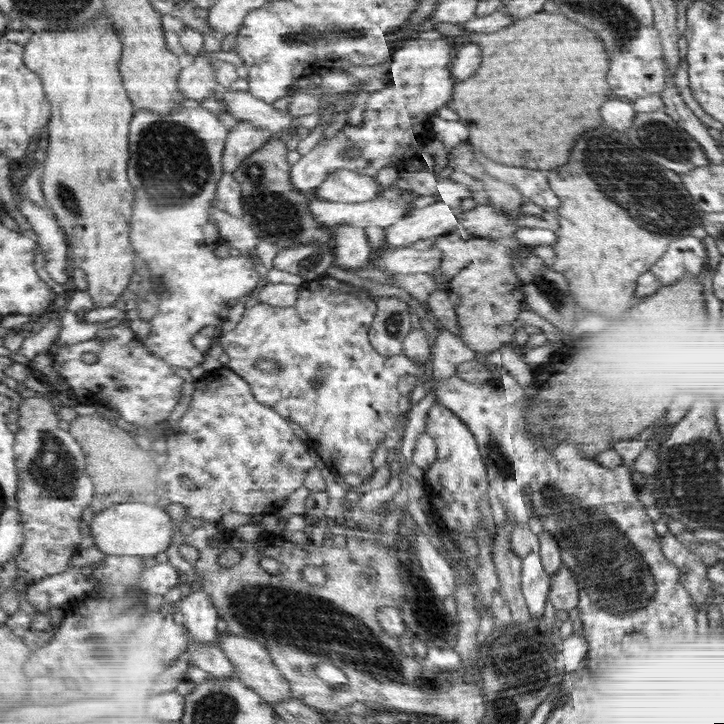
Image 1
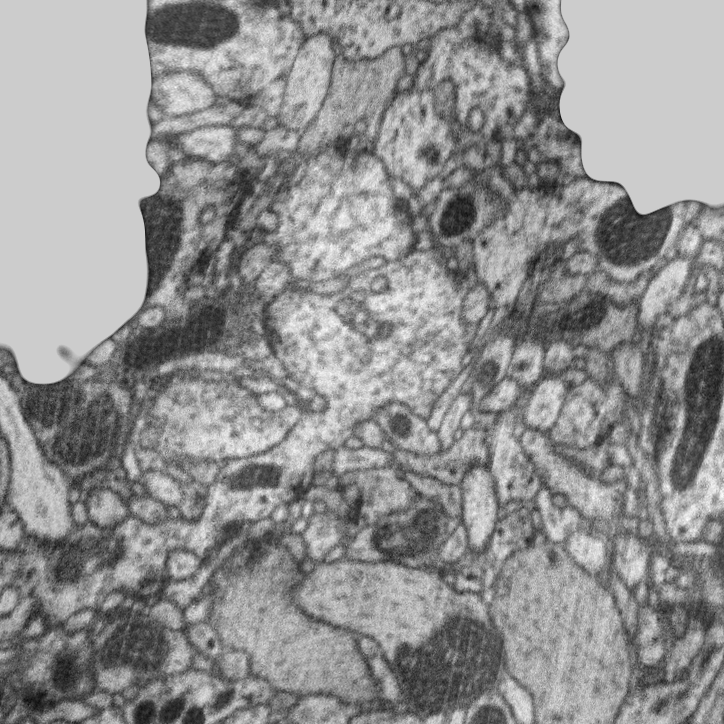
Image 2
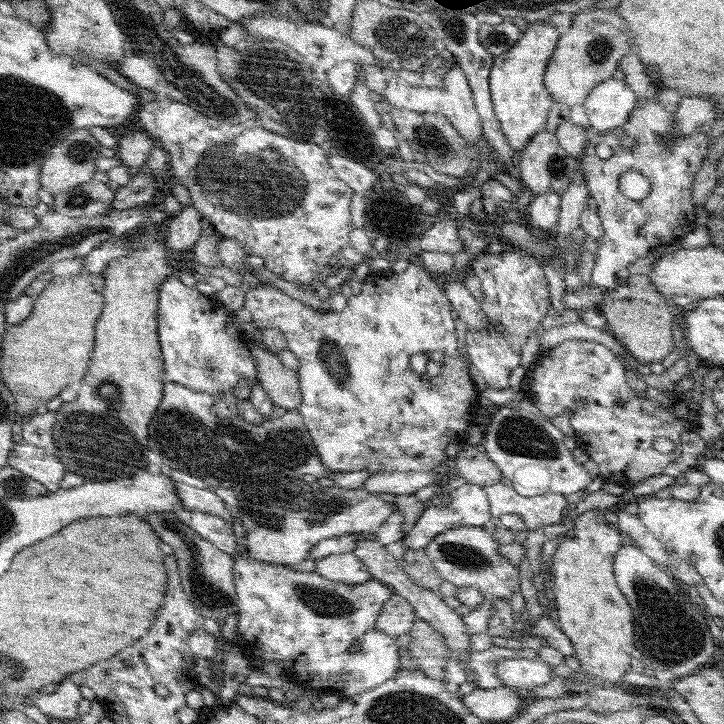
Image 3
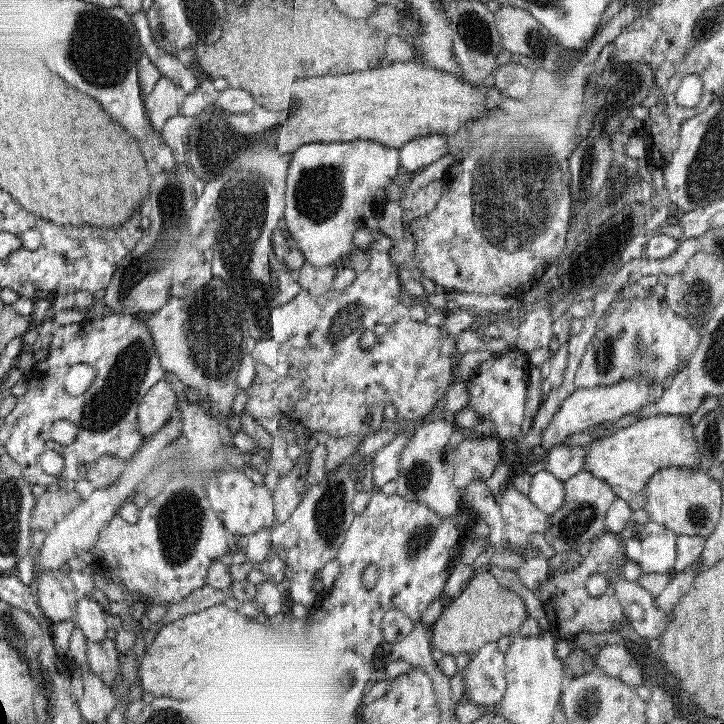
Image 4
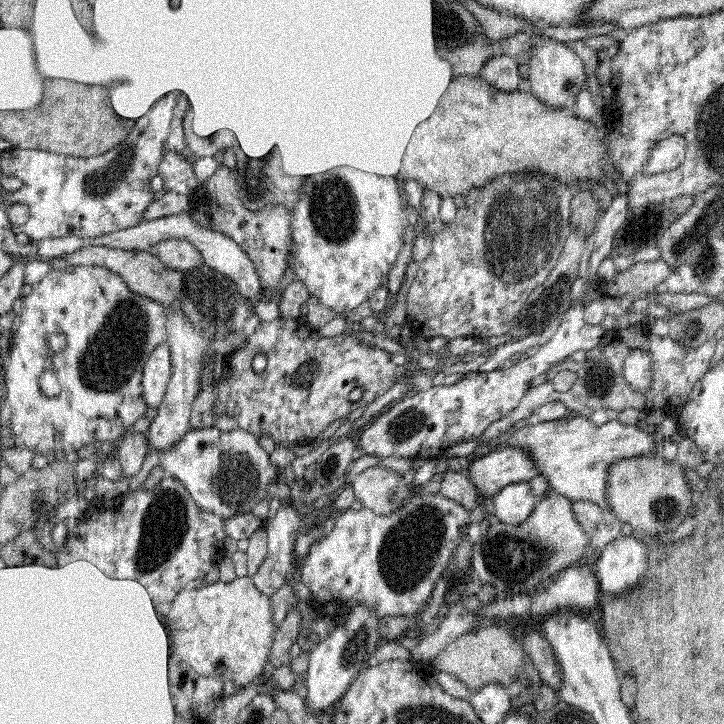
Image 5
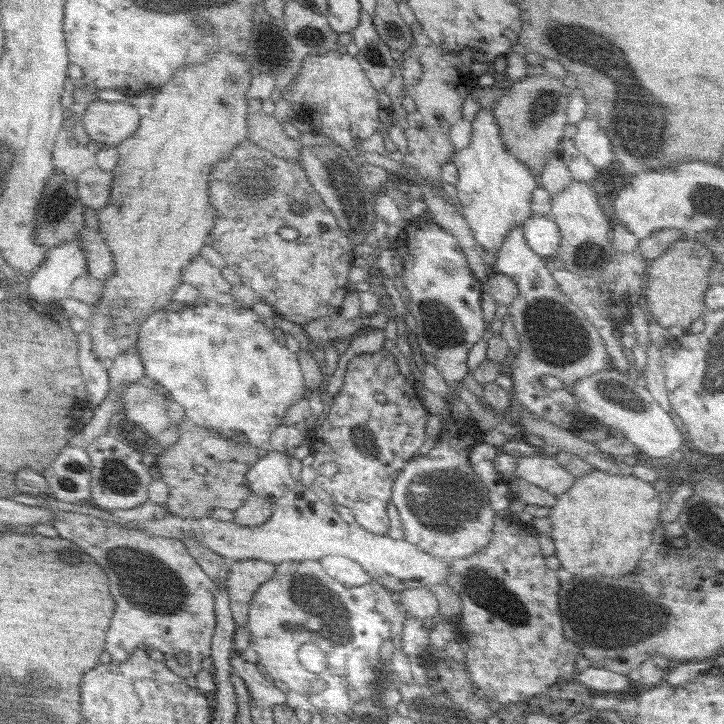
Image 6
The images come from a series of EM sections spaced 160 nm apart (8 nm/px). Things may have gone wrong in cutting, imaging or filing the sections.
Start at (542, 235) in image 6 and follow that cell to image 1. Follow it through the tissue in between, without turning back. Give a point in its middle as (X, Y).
(199, 618)

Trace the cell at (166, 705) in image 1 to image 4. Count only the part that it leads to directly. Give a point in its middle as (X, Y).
(654, 550)

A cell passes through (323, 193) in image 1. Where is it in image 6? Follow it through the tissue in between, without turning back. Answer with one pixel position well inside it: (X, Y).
(347, 571)

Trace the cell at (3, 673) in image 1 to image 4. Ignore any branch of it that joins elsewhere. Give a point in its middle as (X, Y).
(606, 716)

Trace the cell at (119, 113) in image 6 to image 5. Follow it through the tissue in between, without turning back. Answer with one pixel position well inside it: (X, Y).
(556, 73)

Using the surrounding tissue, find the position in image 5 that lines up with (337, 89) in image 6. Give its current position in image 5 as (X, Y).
(624, 286)

